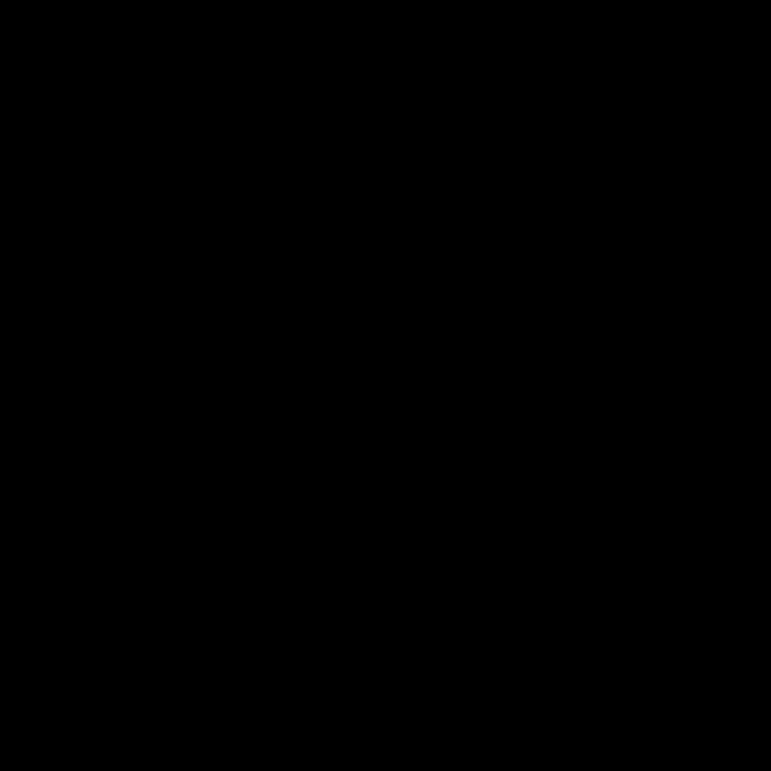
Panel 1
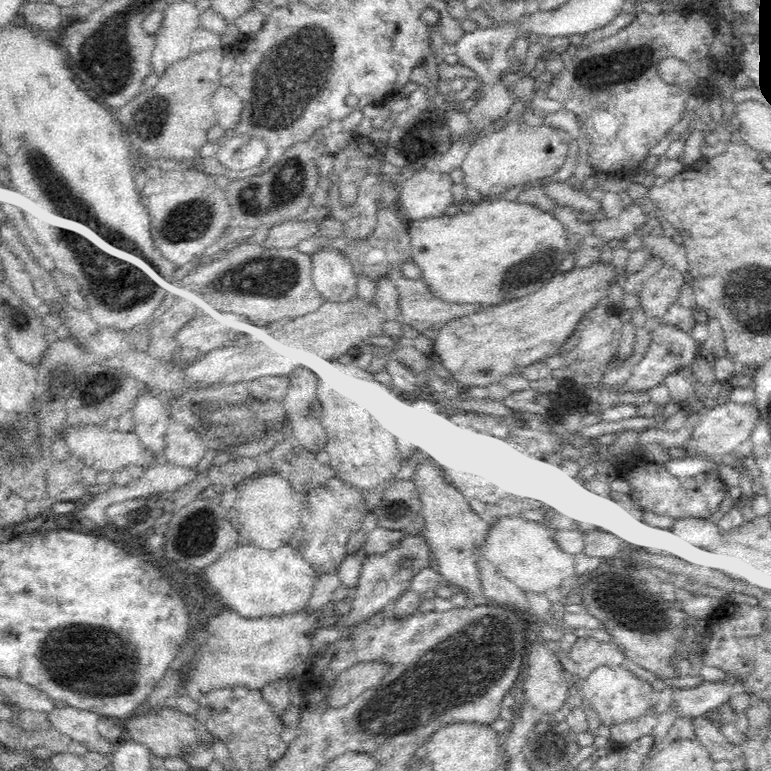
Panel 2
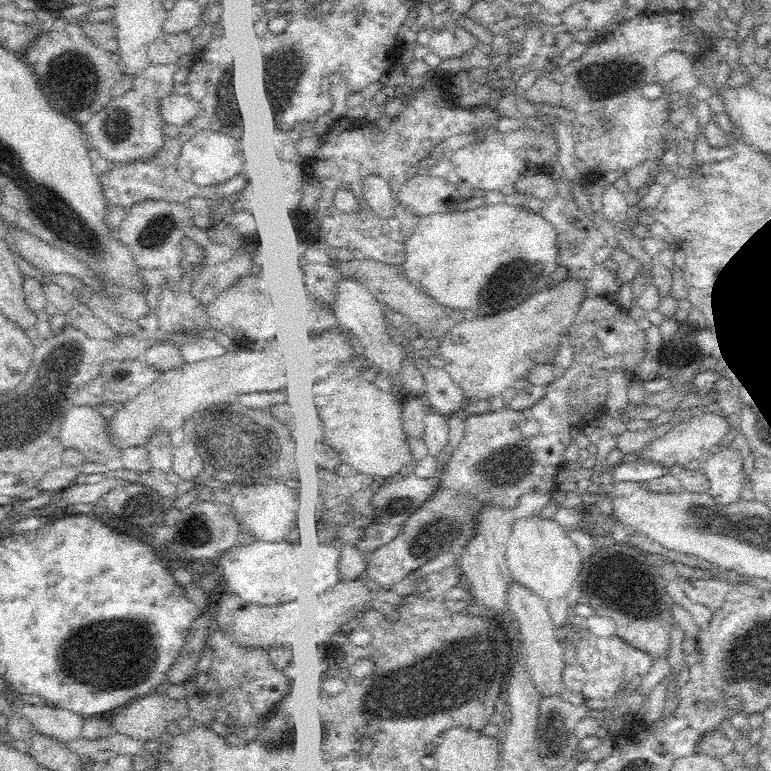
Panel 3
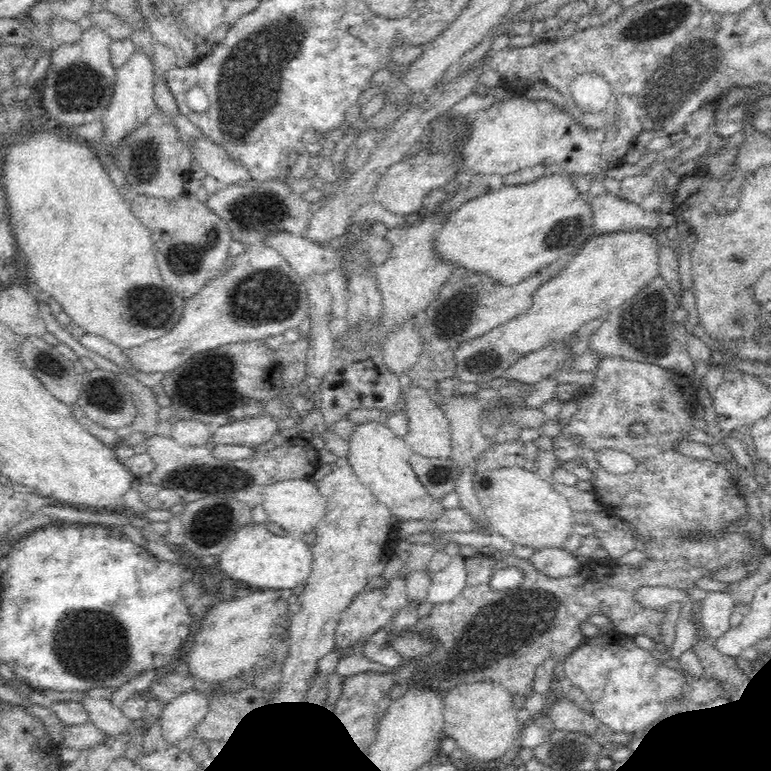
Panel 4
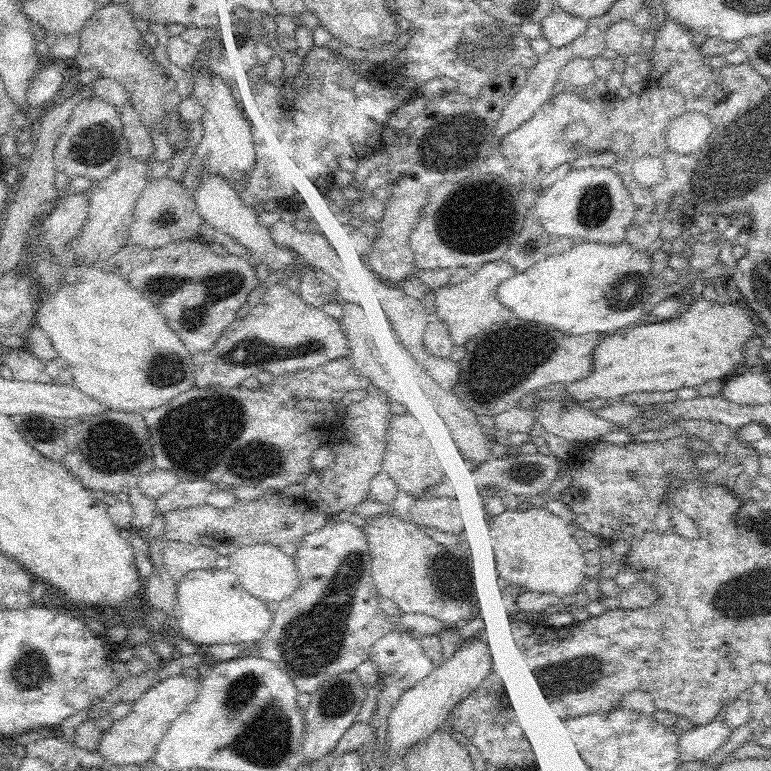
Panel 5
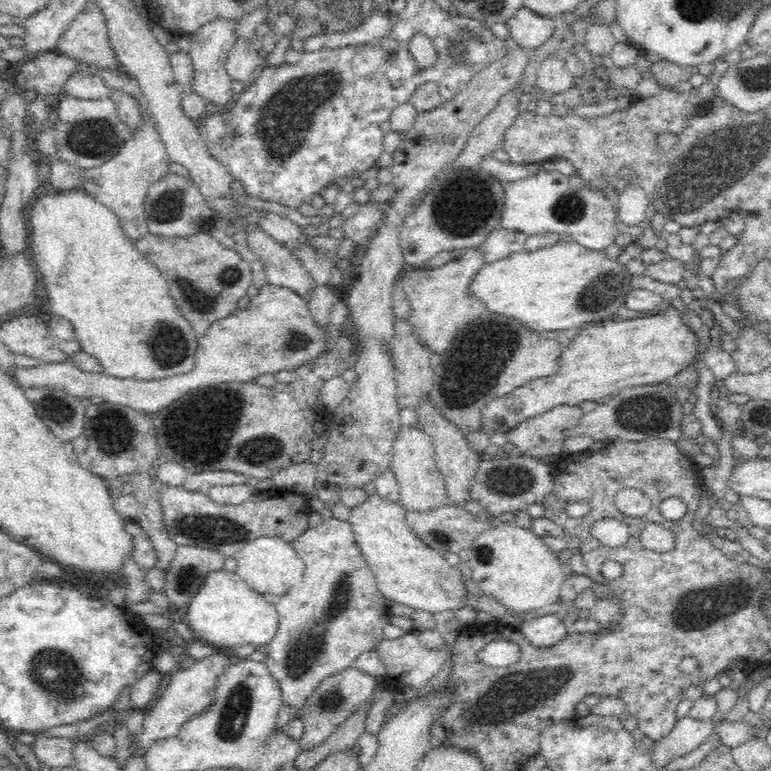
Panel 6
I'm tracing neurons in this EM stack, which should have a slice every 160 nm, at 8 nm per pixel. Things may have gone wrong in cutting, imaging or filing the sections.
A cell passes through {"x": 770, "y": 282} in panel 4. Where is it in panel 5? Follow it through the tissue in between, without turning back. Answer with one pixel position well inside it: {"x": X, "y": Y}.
{"x": 748, "y": 388}

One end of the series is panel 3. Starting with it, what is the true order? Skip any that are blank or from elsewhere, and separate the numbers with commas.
3, 2, 4, 6, 5

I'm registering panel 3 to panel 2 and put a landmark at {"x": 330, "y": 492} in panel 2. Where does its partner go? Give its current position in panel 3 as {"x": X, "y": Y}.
{"x": 346, "y": 499}

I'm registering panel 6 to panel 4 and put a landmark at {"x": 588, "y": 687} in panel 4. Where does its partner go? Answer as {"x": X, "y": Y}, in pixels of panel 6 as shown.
{"x": 560, "y": 766}

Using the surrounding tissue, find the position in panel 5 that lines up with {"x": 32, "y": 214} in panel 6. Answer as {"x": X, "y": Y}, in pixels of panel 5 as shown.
{"x": 16, "y": 220}

